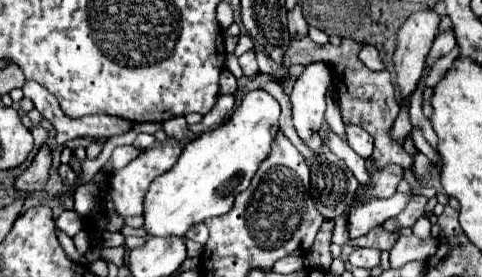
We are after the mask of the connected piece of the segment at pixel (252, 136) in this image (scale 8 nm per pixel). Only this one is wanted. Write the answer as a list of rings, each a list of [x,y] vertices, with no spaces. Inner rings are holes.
[[[255,89],[243,95],[239,107],[231,113],[231,117],[217,129],[207,131],[199,137],[195,137],[191,143],[185,145],[179,161],[173,169],[159,175],[149,191],[145,193],[145,205],[143,205],[143,229],[149,237],[185,237],[185,233],[197,225],[203,223],[209,217],[225,215],[233,207],[233,199],[247,189],[251,177],[257,171],[257,165],[261,159],[269,155],[269,145],[273,141],[275,131],[279,129],[279,103],[275,97],[271,97],[263,89]]]

